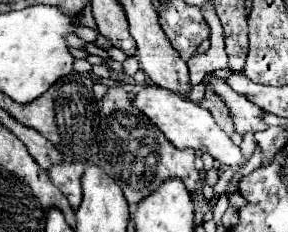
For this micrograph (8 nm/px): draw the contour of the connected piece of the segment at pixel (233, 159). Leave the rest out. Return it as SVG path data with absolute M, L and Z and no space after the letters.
M145 87L141 89L133 99L133 105L143 111L159 129L161 133L169 139L169 143L173 143L177 149L195 149L195 151L207 151L213 159L221 161L223 165L237 165L243 161L243 155L241 155L241 149L237 145L233 145L231 137L221 131L217 127L217 123L213 121L211 113L203 107L199 107L197 103L193 101L187 101L183 99L181 95L177 93L171 93L171 91L165 91L165 89L159 89L159 87Z

